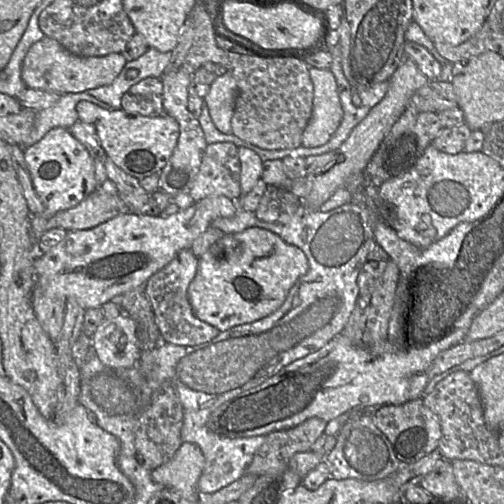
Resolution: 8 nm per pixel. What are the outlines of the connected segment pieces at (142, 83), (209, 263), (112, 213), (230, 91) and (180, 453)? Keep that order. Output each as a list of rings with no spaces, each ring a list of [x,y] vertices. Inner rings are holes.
[[[146,77],[130,87],[121,99],[121,109],[143,116],[163,113],[163,84],[160,78]]]
[[[250,227],[242,232],[223,235],[200,257],[196,274],[188,287],[188,300],[197,318],[223,332],[264,318],[277,310],[291,287],[307,273],[308,268],[308,259],[300,248],[269,230]]]
[[[97,188],[86,199],[48,219],[47,230],[63,228],[67,231],[87,230],[120,214],[131,212],[117,193]]]
[[[226,73],[213,81],[208,94],[203,98],[214,125],[224,134],[231,134],[231,119],[237,95],[237,81],[230,73]]]
[[[183,442],[168,463],[151,471],[151,477],[155,483],[193,502],[198,498],[197,483],[204,464],[205,457],[199,446]]]

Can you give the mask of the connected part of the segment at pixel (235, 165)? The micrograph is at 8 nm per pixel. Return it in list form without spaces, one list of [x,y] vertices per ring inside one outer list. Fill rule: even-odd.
[[[232,142],[208,144],[188,194],[195,202],[217,195],[237,200],[241,197],[240,175],[238,146]]]

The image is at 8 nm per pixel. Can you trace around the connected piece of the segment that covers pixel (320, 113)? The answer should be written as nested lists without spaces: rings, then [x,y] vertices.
[[[309,67],[313,83],[312,115],[302,134],[301,146],[319,147],[326,144],[343,117],[337,82],[330,69]]]

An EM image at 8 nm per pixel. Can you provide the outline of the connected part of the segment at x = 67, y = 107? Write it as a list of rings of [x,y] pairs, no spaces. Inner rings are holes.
[[[86,92],[61,95],[52,107],[36,112],[34,127],[27,141],[27,146],[39,142],[53,128],[69,129],[78,120],[76,106],[80,101],[88,101],[104,109],[112,109],[107,103]]]

